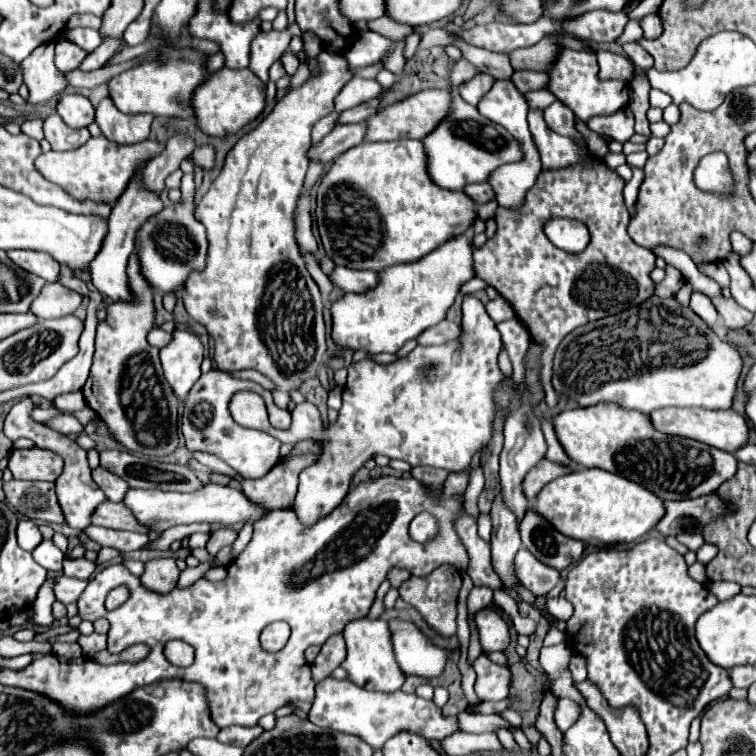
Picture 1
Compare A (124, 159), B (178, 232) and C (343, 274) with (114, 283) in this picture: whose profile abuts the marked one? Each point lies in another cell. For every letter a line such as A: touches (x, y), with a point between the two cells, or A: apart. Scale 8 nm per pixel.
A: touches (128, 182)
B: touches (139, 227)
C: apart

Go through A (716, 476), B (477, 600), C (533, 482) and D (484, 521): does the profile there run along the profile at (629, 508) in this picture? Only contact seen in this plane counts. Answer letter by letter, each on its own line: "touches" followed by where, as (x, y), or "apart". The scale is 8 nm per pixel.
A: touches (625, 478)
B: apart
C: touches (550, 482)
D: apart

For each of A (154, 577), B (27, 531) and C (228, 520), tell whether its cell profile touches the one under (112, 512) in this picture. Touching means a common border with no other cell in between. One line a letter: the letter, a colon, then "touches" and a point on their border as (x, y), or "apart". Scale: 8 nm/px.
A: apart
B: apart
C: touches (136, 518)

